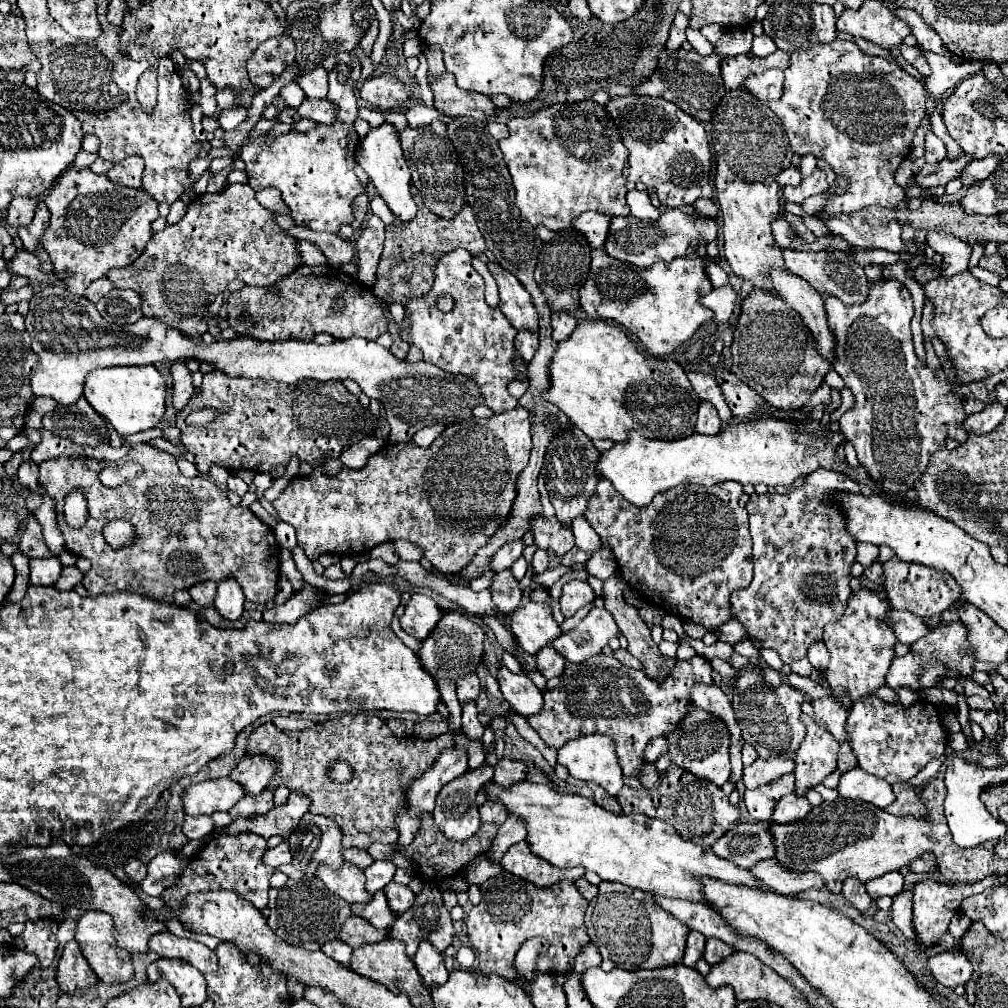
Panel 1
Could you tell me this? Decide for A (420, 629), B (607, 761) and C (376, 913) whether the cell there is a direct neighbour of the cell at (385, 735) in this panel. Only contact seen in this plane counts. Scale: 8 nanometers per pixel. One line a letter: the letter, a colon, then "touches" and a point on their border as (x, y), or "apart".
A: apart
B: apart
C: apart

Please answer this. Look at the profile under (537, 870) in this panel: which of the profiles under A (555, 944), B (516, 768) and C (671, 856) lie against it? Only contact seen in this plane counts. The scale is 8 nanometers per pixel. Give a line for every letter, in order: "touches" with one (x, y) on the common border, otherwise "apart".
A: touches (532, 882)
B: apart
C: touches (548, 861)

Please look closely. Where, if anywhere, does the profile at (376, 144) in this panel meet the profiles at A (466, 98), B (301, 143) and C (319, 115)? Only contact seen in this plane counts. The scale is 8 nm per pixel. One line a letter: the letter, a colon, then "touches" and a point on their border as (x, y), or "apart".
A: apart
B: touches (355, 152)
C: apart

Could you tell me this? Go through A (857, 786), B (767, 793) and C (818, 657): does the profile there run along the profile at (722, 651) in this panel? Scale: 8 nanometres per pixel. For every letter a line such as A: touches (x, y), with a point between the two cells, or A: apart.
A: apart
B: apart
C: apart

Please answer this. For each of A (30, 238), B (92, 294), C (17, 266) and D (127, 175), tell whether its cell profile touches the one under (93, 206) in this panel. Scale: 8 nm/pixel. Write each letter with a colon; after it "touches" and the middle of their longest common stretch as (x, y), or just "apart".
A: touches (48, 221)
B: touches (91, 282)
C: touches (63, 271)
D: touches (121, 184)

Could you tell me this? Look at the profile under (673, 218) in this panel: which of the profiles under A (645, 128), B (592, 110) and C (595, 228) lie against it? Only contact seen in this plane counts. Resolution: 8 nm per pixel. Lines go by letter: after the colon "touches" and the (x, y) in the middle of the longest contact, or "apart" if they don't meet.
A: touches (671, 208)
B: touches (621, 215)
C: touches (606, 231)

